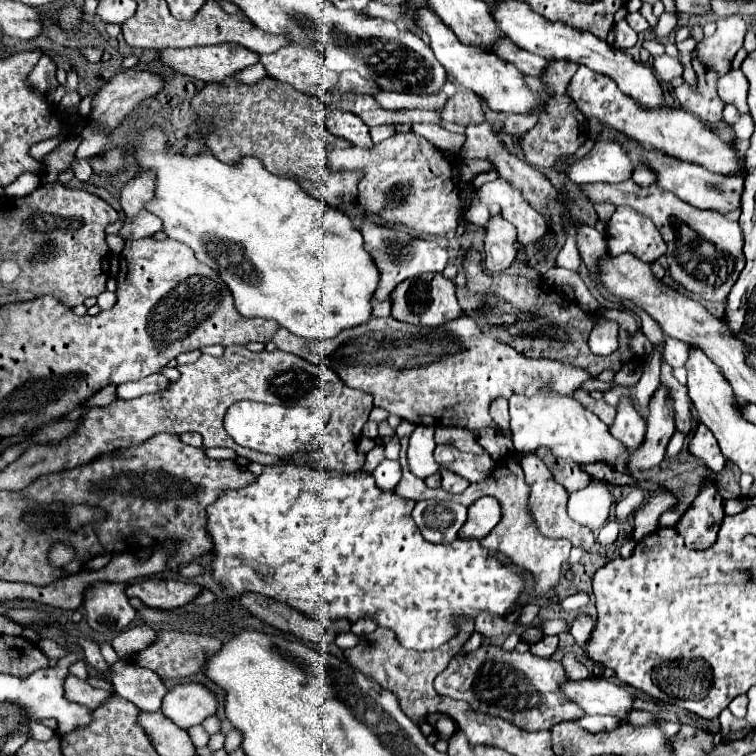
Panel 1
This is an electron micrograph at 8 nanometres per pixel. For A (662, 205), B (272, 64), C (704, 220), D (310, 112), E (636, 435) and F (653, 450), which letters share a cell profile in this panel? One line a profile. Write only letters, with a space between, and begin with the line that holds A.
A C
B
D
E
F

